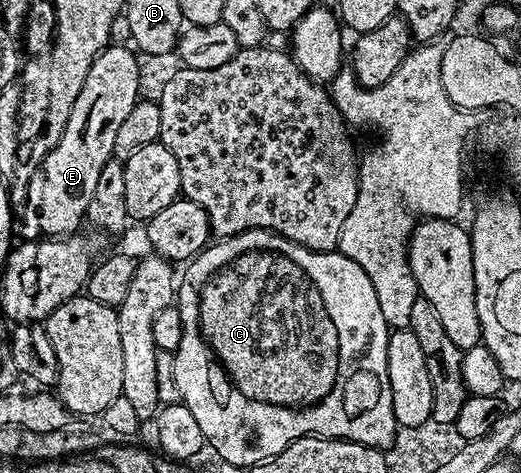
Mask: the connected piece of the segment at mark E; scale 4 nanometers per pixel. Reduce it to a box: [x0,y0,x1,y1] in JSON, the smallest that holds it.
[22,43,140,241]

